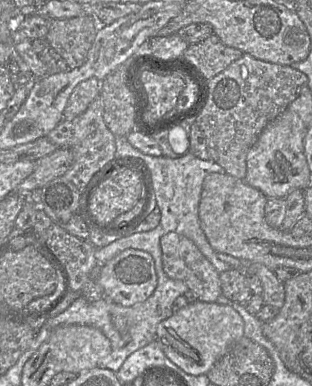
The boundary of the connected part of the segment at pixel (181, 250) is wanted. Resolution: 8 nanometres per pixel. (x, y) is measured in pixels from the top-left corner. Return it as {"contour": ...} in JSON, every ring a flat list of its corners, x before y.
{"contour":[[169,232,160,239,166,275,183,281,202,302,216,302,222,294,220,273,190,239]]}

